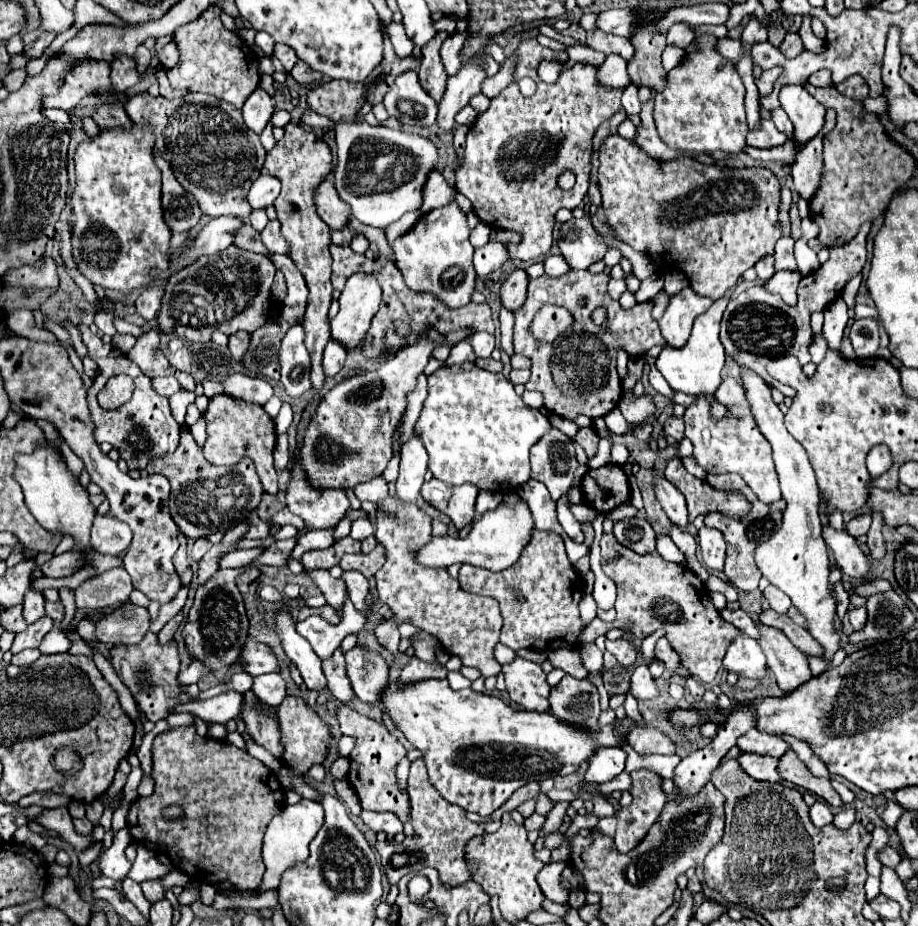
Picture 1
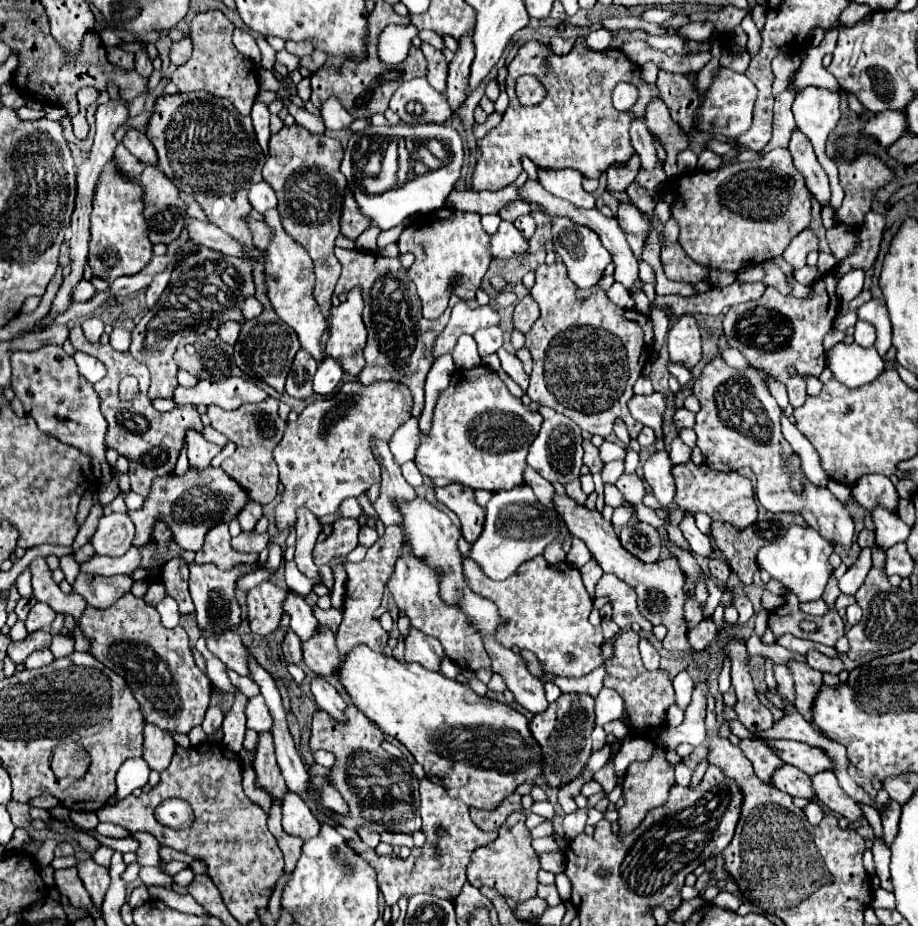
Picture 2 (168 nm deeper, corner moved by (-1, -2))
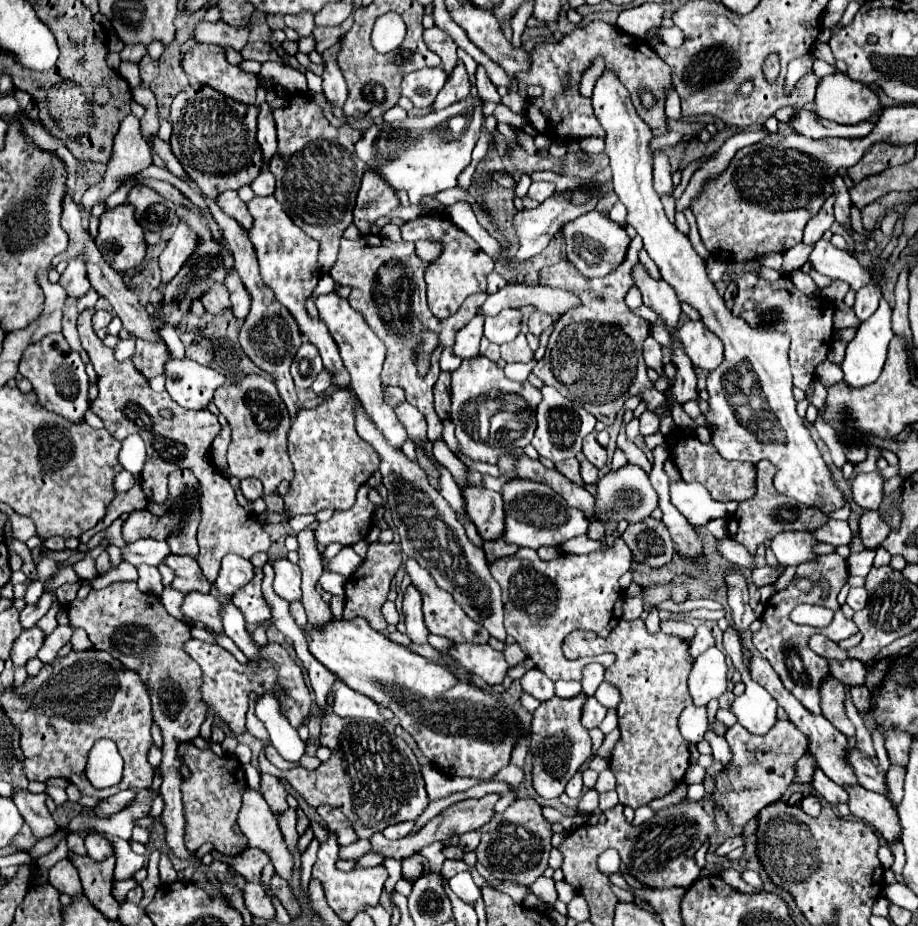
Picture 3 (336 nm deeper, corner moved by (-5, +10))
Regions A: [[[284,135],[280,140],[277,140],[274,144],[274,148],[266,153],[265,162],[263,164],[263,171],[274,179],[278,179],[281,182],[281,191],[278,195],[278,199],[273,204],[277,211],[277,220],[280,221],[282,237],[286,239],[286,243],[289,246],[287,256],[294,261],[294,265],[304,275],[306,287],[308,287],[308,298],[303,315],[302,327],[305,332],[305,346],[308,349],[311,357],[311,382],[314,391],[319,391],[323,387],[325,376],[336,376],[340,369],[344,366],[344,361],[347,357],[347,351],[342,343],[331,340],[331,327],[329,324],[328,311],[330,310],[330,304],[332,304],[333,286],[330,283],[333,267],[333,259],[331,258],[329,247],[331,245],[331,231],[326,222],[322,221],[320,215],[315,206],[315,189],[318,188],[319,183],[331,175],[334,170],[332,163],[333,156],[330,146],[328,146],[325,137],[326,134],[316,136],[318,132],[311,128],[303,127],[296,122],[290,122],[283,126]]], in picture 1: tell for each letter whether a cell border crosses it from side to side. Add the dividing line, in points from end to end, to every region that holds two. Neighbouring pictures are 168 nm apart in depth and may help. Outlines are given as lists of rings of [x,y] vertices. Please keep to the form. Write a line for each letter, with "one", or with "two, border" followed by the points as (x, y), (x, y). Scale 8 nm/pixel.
A: two, border (330, 338), (322, 351), (321, 368), (325, 375)

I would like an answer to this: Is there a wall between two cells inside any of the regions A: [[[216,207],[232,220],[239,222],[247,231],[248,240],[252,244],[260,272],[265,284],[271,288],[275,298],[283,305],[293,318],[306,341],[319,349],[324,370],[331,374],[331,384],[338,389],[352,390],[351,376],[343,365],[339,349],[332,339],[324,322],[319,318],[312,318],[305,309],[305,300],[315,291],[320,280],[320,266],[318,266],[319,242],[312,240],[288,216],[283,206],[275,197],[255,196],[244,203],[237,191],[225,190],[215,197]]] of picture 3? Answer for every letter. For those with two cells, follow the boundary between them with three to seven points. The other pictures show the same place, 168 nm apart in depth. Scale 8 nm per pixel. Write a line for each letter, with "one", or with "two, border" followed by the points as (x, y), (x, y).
A: two, border (246, 203), (245, 205), (251, 217), (251, 225), (247, 231)

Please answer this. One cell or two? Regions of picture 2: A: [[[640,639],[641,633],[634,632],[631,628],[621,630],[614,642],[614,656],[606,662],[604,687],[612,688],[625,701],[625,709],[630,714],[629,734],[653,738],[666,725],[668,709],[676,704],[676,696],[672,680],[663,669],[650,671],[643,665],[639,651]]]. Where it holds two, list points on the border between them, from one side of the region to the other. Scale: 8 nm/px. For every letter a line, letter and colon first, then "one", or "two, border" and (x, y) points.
A: one

